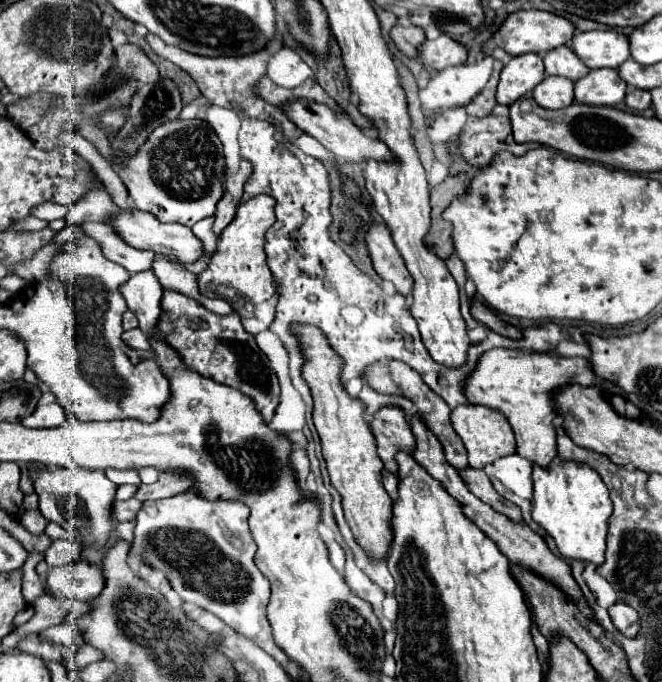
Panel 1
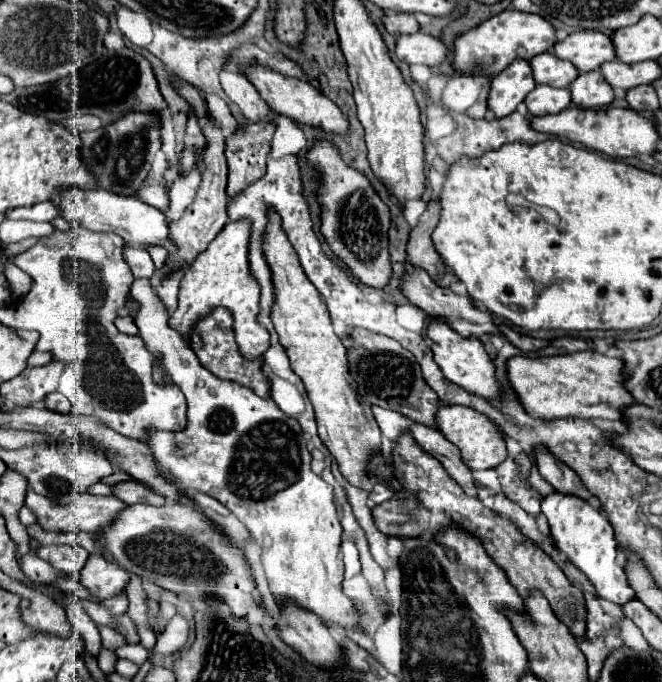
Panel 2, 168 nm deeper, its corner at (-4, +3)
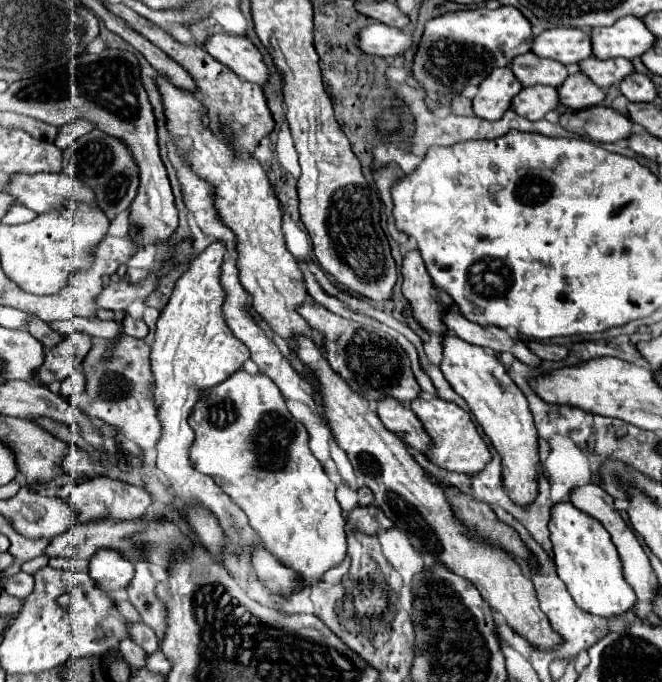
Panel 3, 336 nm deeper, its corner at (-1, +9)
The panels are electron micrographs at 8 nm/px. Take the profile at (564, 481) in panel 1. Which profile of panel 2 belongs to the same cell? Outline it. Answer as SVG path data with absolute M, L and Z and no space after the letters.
M556 492L542 500L542 514L548 518L552 540L556 542L558 550L564 552L566 558L588 578L598 598L618 606L634 598L634 590L626 582L622 566L616 562L618 542L614 538L614 528L602 510L594 508L590 502L580 502L580 498Z

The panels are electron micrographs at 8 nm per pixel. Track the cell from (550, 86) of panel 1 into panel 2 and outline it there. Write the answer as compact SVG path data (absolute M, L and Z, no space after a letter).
M536 86L524 100L528 112L532 116L558 114L570 104L568 88L552 88L552 86Z

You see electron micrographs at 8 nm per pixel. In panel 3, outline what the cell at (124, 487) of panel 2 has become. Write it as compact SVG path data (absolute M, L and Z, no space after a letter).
M97 476L95 480L75 484L71 498L69 498L69 504L77 512L73 522L89 522L89 520L97 520L97 518L133 520L133 518L145 514L145 510L151 506L151 496L147 496L147 492L143 492L143 488L133 486L129 482L123 482L119 478Z

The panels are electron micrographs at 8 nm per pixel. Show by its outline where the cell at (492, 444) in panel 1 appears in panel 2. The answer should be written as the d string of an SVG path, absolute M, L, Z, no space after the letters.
M440 406L436 414L436 426L454 446L458 446L462 462L470 470L496 468L500 462L506 460L506 442L498 426L494 426L484 414L478 414L476 410L470 410L466 406Z

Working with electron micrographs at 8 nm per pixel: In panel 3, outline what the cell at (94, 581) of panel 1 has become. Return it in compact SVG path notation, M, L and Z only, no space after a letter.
M101 548L89 560L89 576L107 594L125 588L131 582L133 574L135 574L133 564L127 558L123 558L119 552L109 548Z

